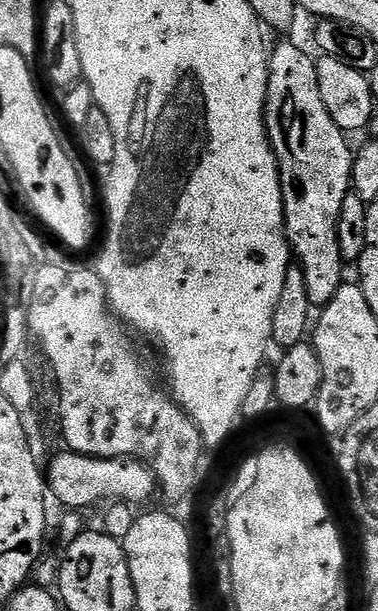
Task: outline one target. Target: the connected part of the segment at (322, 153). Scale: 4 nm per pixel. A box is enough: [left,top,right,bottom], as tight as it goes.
[265,44,354,306]

